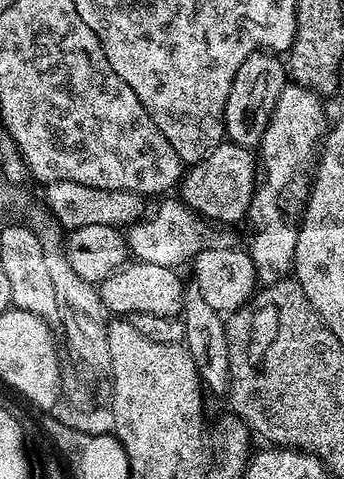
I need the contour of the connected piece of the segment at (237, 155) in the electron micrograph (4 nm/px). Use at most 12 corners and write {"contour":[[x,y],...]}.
{"contour":[[222,140],[192,163],[179,197],[210,223],[248,215],[259,162]]}

